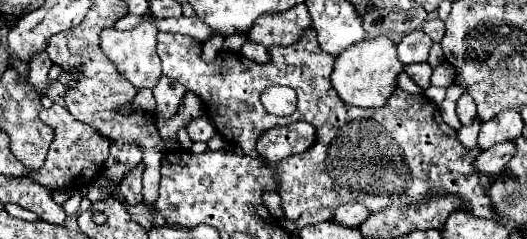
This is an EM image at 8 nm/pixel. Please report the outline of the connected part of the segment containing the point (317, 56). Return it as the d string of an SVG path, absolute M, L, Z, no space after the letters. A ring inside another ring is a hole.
M313 28L303 30L299 34L299 40L291 46L269 46L267 64L257 64L257 62L245 58L241 52L227 52L227 50L221 50L215 56L215 60L211 64L207 64L201 60L201 50L203 50L203 46L191 36L171 34L171 32L159 32L159 36L157 36L157 54L163 62L163 74L181 82L191 92L195 92L203 100L203 106L205 106L207 114L211 116L217 132L225 140L231 140L233 144L241 146L245 156L257 158L255 140L263 134L263 130L267 130L271 126L285 126L289 122L303 120L315 128L317 138L309 150L305 150L303 154L297 154L297 156L283 158L277 164L277 176L281 182L279 196L283 200L283 210L285 210L287 220L297 220L305 210L325 208L325 206L335 208L335 206L339 206L339 202L363 202L371 212L375 212L375 210L383 210L383 206L395 206L395 204L399 206L399 204L417 202L419 198L433 194L433 192L437 192L437 194L455 192L465 202L463 210L473 212L479 218L493 218L493 220L501 218L493 210L491 200L483 188L483 182L493 184L497 180L511 178L511 174L507 170L499 170L495 174L481 174L475 168L475 160L483 150L479 146L475 146L471 150L465 148L457 138L457 130L453 130L451 126L447 126L443 122L437 104L433 104L423 94L409 94L401 88L395 88L395 92L391 94L391 98L395 100L395 106L385 104L375 110L363 110L363 108L347 106L345 102L341 102L341 98L333 90L331 78L329 78L333 72L335 56L331 56L319 48ZM273 84L291 86L297 92L297 110L291 116L279 118L279 116L265 112L259 98L261 98L261 92Z

